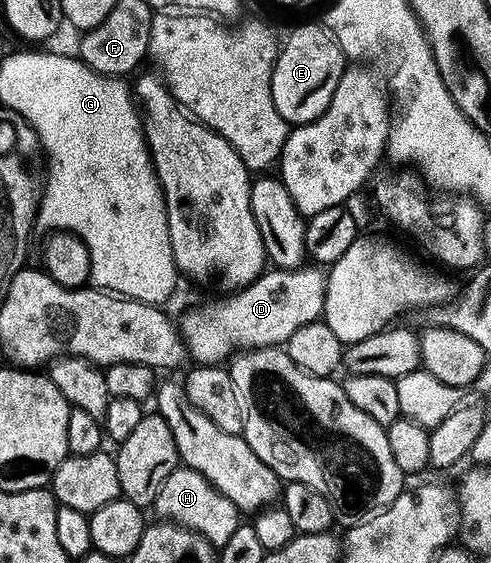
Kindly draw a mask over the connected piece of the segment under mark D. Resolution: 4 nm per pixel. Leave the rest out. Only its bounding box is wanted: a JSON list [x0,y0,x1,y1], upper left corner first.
[178,267,325,365]

